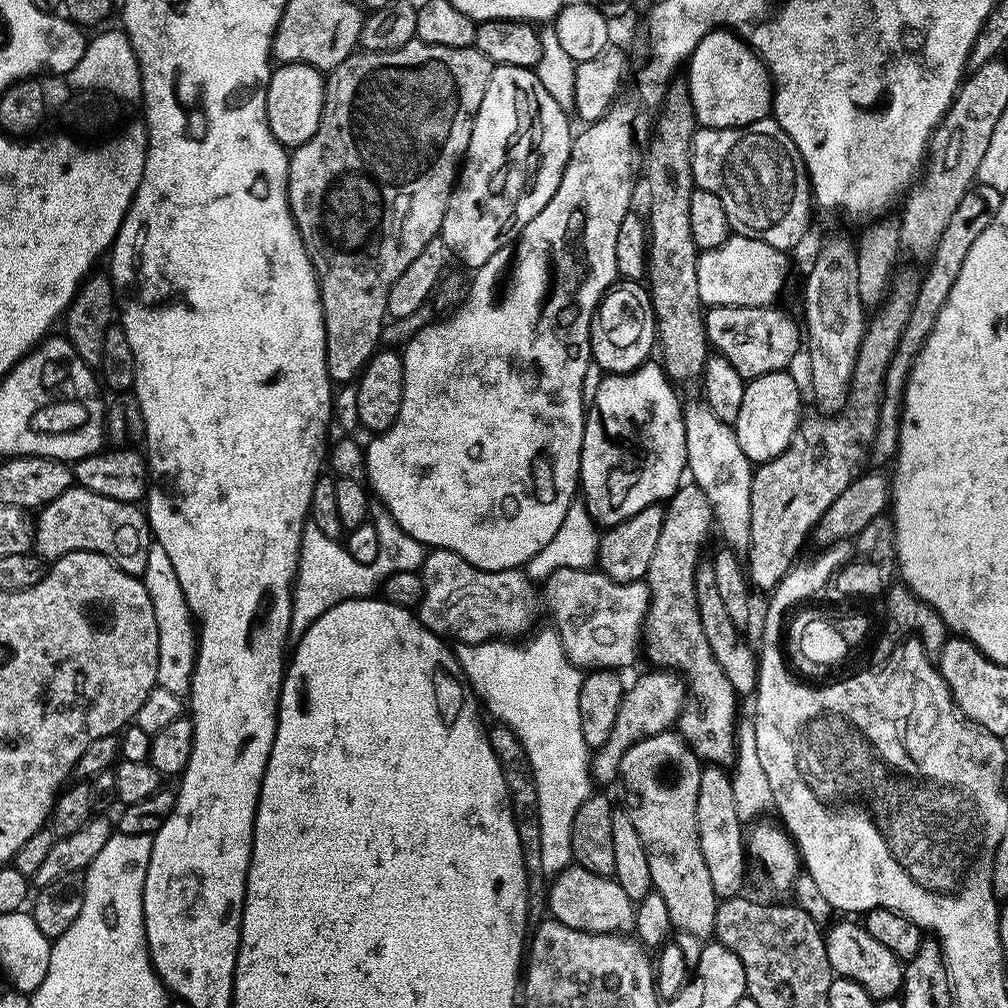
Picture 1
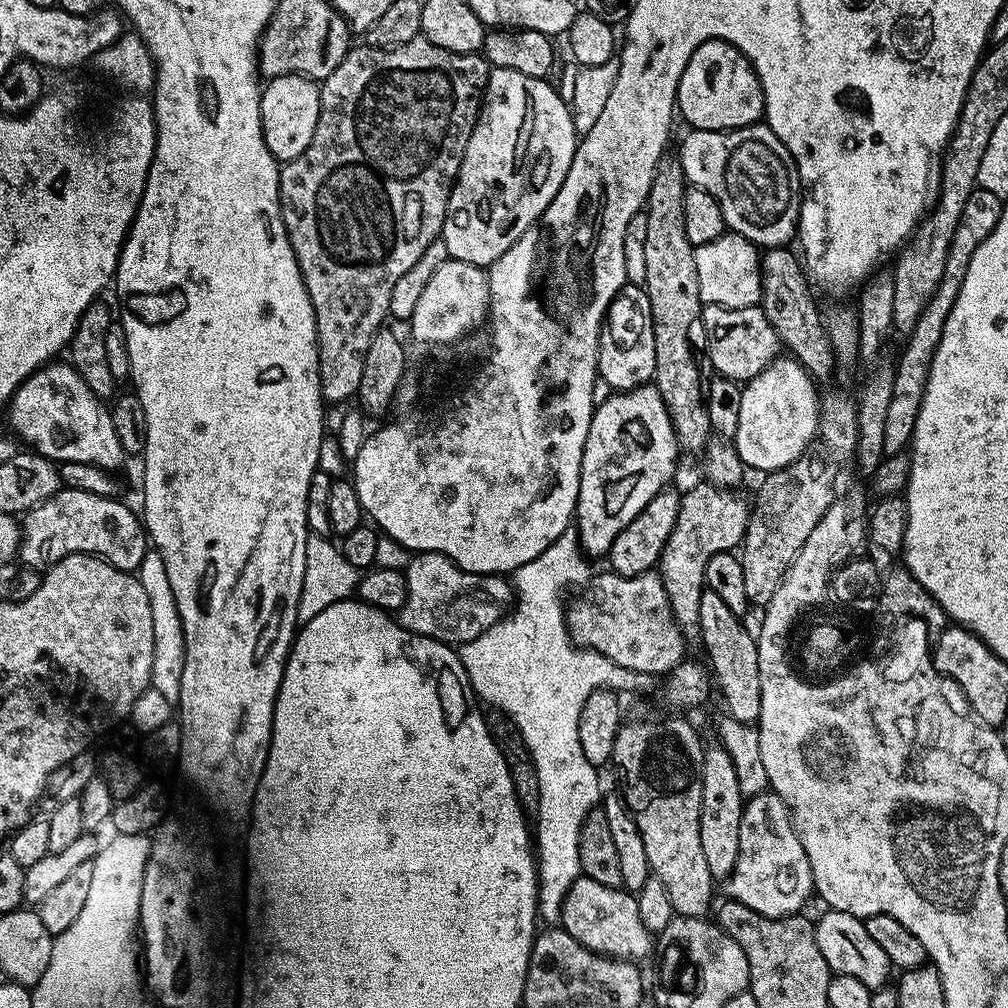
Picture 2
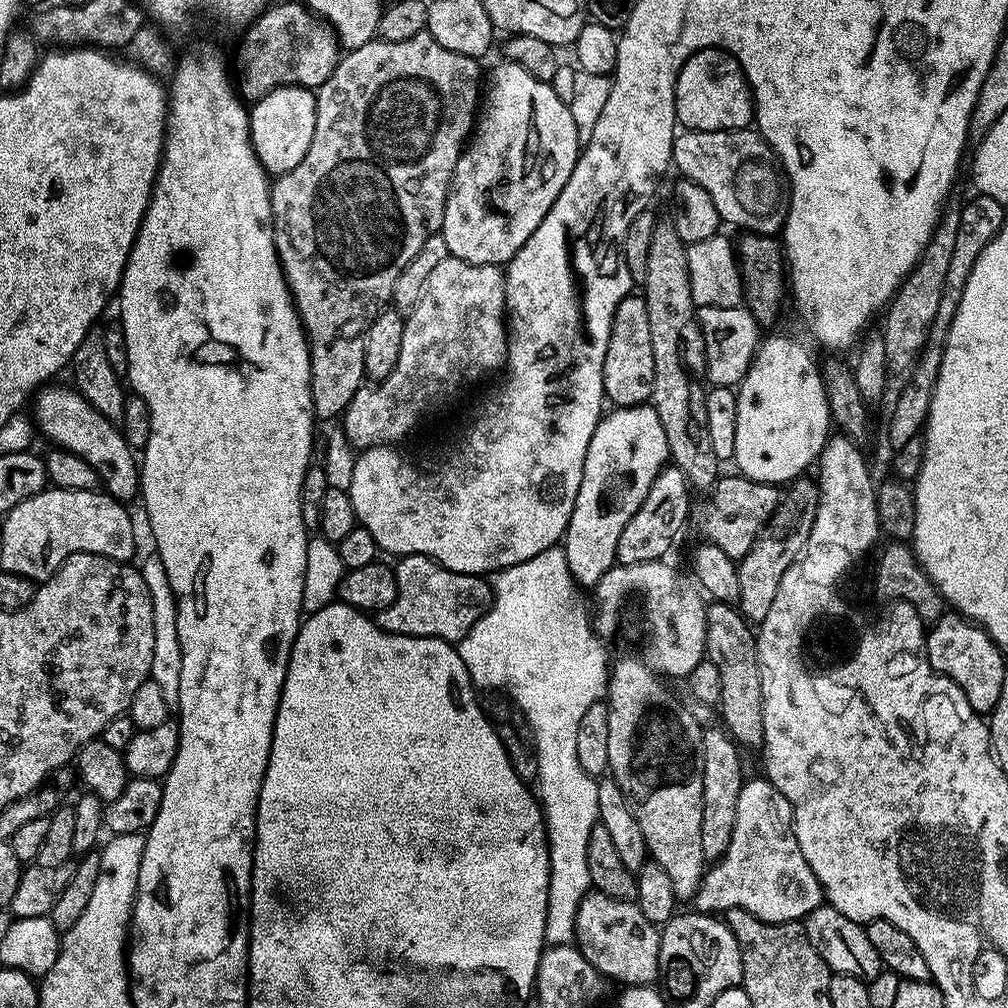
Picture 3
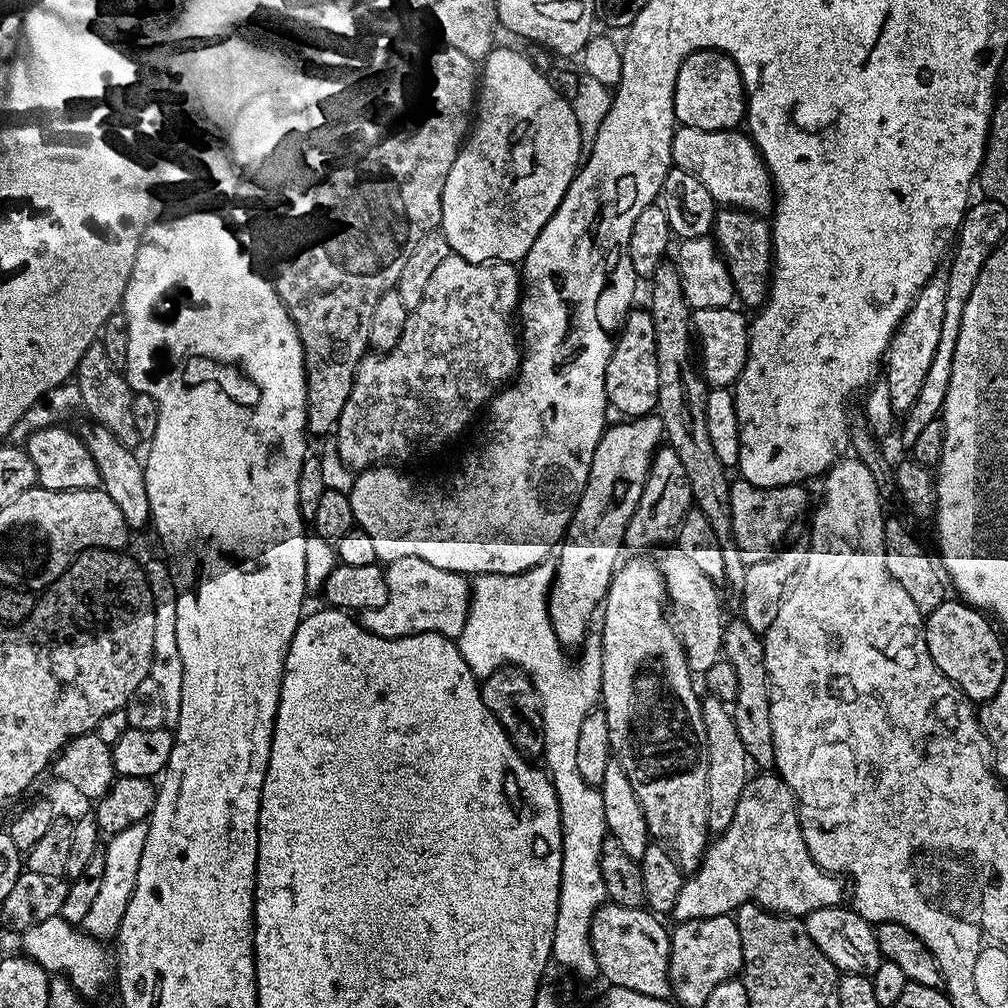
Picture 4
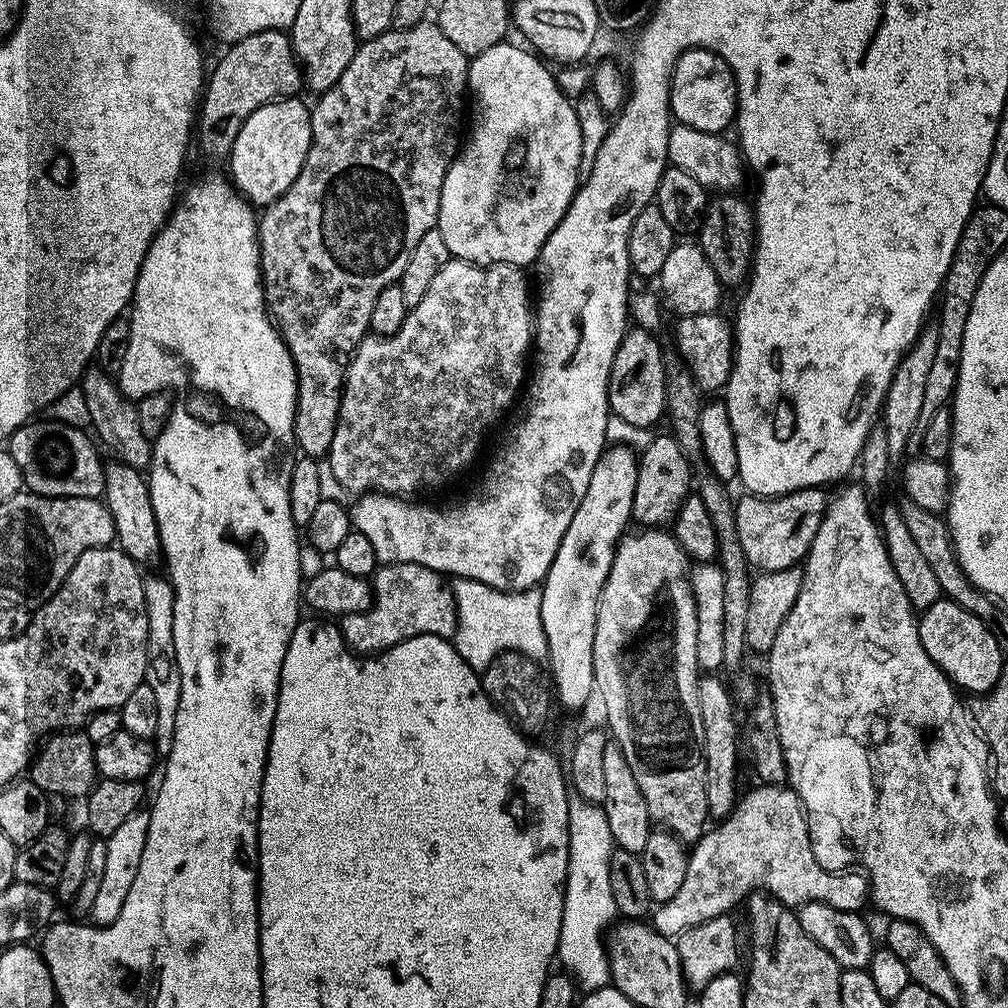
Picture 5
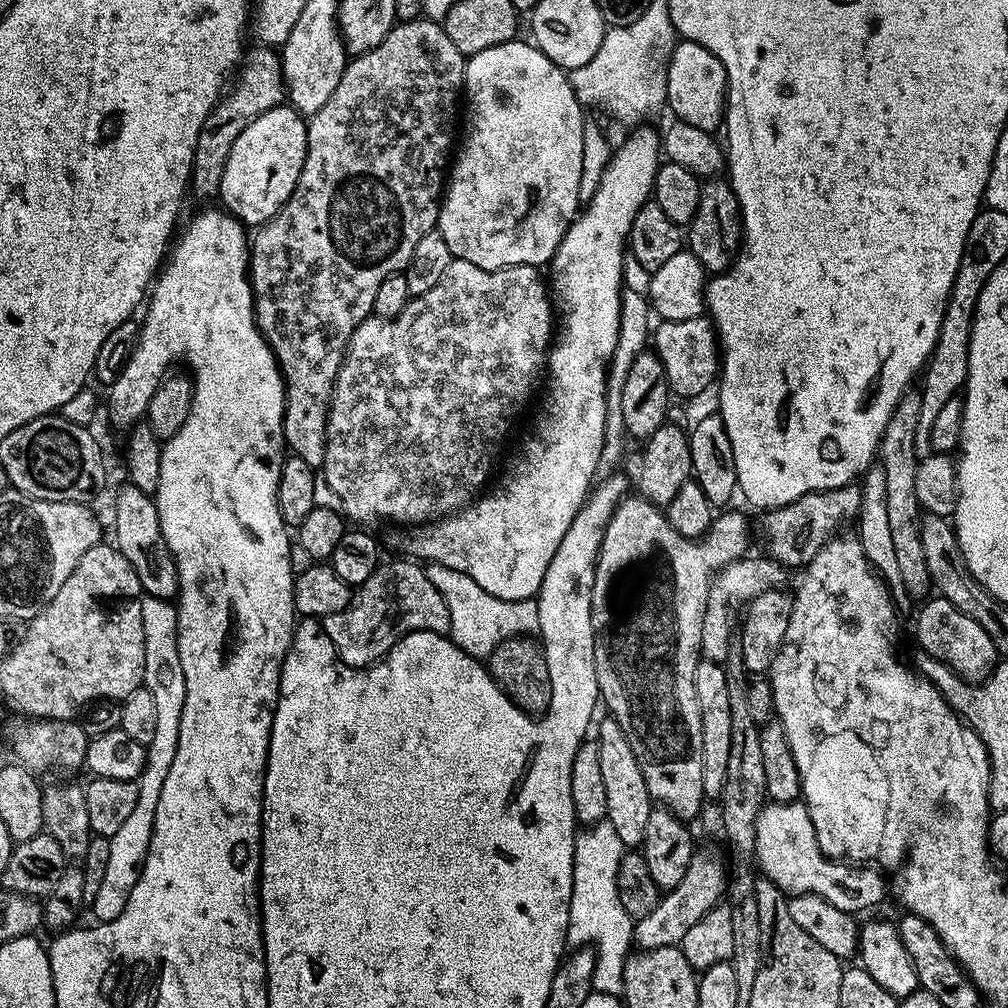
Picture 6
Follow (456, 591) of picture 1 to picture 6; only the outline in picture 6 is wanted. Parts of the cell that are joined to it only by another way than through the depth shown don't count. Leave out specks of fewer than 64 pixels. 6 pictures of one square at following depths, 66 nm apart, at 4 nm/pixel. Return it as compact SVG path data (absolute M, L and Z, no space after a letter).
M408 560L381 562L374 574L359 585L349 608L323 617L324 633L334 642L334 650L343 664L367 668L384 659L385 654L411 632L450 633L450 610L443 594L430 582L419 563Z

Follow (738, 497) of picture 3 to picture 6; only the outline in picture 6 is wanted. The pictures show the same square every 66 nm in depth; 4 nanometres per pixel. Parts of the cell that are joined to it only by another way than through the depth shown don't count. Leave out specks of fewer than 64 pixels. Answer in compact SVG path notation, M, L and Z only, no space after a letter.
M853 482L844 488L831 488L821 492L811 492L781 508L770 508L763 513L760 528L764 531L764 540L768 543L767 555L780 561L785 569L803 569L815 556L827 540L841 531L847 520L855 521L860 515L862 494L860 484Z

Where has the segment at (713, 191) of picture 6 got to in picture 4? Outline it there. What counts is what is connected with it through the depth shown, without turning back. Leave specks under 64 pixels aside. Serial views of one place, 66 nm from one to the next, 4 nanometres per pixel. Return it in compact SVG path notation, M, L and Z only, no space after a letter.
M721 207L712 224L714 237L720 256L728 268L732 279L732 291L737 301L745 304L745 309L759 309L768 299L769 280L774 267L772 259L772 226L763 215L743 212L741 208Z

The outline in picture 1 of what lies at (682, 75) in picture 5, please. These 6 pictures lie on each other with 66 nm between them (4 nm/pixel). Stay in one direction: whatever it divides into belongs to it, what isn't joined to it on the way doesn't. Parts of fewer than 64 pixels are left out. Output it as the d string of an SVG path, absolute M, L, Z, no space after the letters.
M731 30L706 34L686 64L690 102L701 128L741 128L772 116L774 85L756 51Z

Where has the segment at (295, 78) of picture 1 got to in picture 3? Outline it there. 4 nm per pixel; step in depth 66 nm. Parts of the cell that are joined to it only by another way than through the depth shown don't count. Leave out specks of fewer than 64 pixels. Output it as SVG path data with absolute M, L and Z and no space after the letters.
M287 84L270 90L251 105L248 129L252 135L252 148L256 151L264 171L273 177L286 174L306 158L310 138L314 138L316 121L316 93L311 88Z

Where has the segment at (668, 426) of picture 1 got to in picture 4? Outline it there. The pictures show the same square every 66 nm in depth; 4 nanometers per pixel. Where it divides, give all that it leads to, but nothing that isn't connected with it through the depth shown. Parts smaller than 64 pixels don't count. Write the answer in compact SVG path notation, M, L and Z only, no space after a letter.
M659 415L637 416L625 419L624 424L605 427L602 438L594 450L594 462L590 462L590 474L586 478L586 486L582 490L582 498L574 510L572 520L568 523L568 530L564 533L562 543L558 548L560 560L555 561L556 579L553 581L551 595L554 597L554 623L556 637L565 646L583 645L585 636L590 631L588 623L592 615L597 615L603 605L608 587L616 574L620 552L624 548L624 531L642 498L642 490L646 486L648 471L652 465L652 455L662 444L664 424Z

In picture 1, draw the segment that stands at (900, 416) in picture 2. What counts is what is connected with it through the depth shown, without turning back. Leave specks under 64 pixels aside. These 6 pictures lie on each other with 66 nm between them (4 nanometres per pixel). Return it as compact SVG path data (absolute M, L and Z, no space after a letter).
M979 182L973 184L962 198L962 202L958 202L958 210L954 210L954 214L950 214L950 222L947 224L942 238L938 238L936 252L932 255L932 259L927 261L925 268L928 269L924 272L924 278L922 276L919 281L918 298L914 298L914 310L910 310L910 319L906 322L906 330L902 330L902 338L898 342L898 350L886 370L884 403L882 405L883 416L879 428L876 429L876 439L872 441L870 449L871 459L880 463L877 465L884 466L884 463L887 465L895 457L896 443L900 433L900 405L904 402L904 387L908 381L914 358L920 353L926 338L934 330L934 322L938 318L938 310L942 310L942 306L946 306L946 298L950 298L950 286L954 286L954 278L958 278L958 270L962 270L962 262L966 262L966 254L970 254L970 246L974 246L974 241L978 239L978 234L982 234L982 230L986 230L986 226L990 226L990 222L994 222L994 214L998 214L998 206L1002 206L1001 192L994 190L994 186L986 186Z

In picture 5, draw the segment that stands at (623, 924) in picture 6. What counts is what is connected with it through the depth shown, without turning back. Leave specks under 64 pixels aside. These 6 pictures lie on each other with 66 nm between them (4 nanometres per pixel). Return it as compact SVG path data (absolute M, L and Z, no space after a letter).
M569 799L568 873L564 883L562 930L556 954L558 964L564 967L561 969L585 993L609 987L612 982L609 954L604 939L610 925L618 916L614 906L614 893L610 890L610 854L613 847L610 822L606 822L603 807L588 800Z

